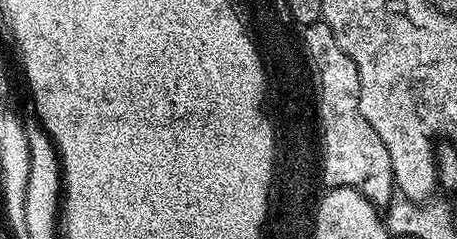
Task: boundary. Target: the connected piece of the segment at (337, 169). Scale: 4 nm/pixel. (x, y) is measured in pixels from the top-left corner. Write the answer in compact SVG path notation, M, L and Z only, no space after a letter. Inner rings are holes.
M317 20L314 24L305 25L301 29L303 45L307 47L306 55L309 59L309 71L314 71L314 84L318 87L318 124L322 127L322 140L320 136L320 180L327 189L332 188L351 188L360 194L364 194L364 198L368 198L368 202L372 202L376 206L386 206L395 199L396 185L394 183L394 175L392 174L392 158L388 158L388 149L384 147L384 142L380 142L380 134L376 134L376 130L372 130L372 126L368 126L368 118L364 118L364 114L360 114L360 74L356 70L356 62L352 62L352 58L348 58L348 54L344 54L344 50L340 50L340 42L336 42L336 34L332 34L332 30L326 25L325 20Z

